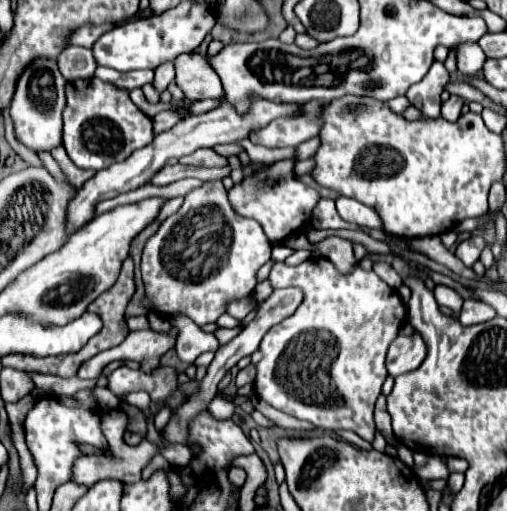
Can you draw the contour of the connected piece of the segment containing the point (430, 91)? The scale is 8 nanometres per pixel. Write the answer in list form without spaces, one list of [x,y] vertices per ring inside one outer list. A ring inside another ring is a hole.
[[[435,62],[431,66],[431,70],[427,72],[427,76],[411,86],[411,90],[407,90],[407,98],[409,102],[421,110],[421,118],[439,118],[439,110],[441,110],[441,92],[443,92],[443,84],[449,82],[449,72],[445,70],[443,62]]]

